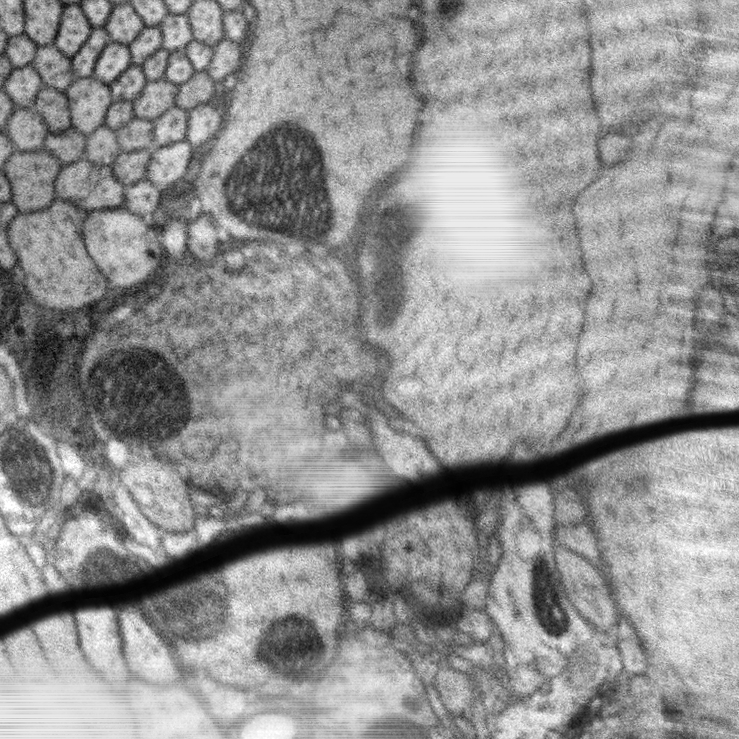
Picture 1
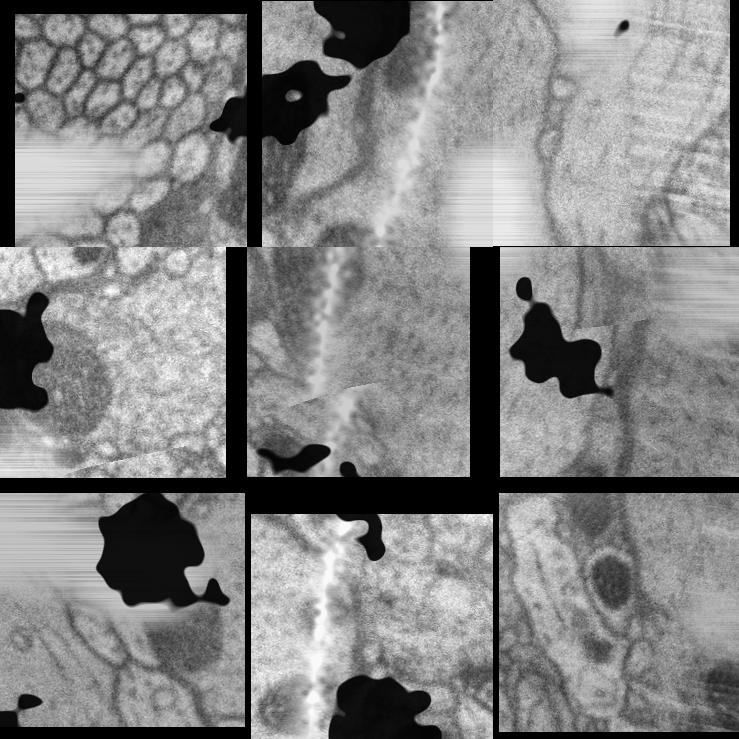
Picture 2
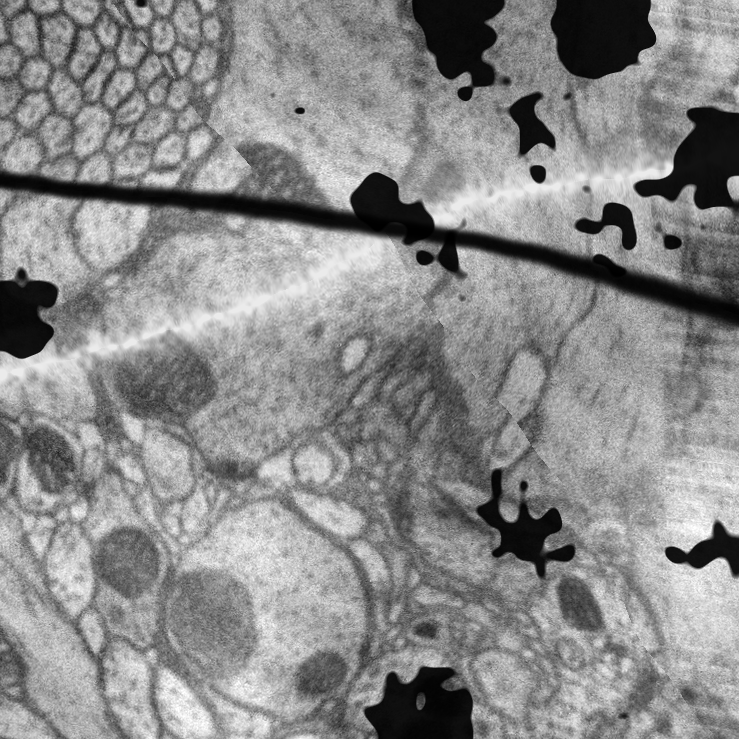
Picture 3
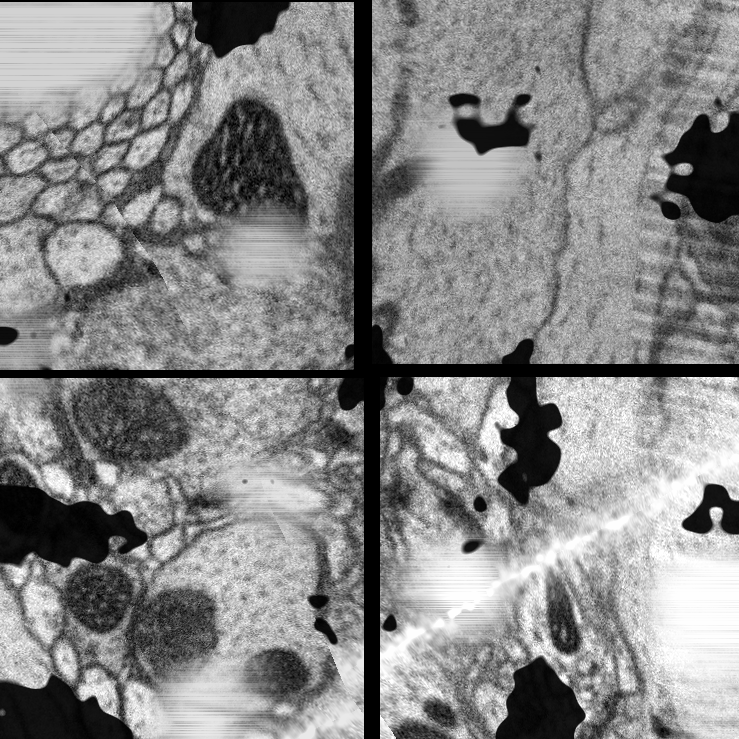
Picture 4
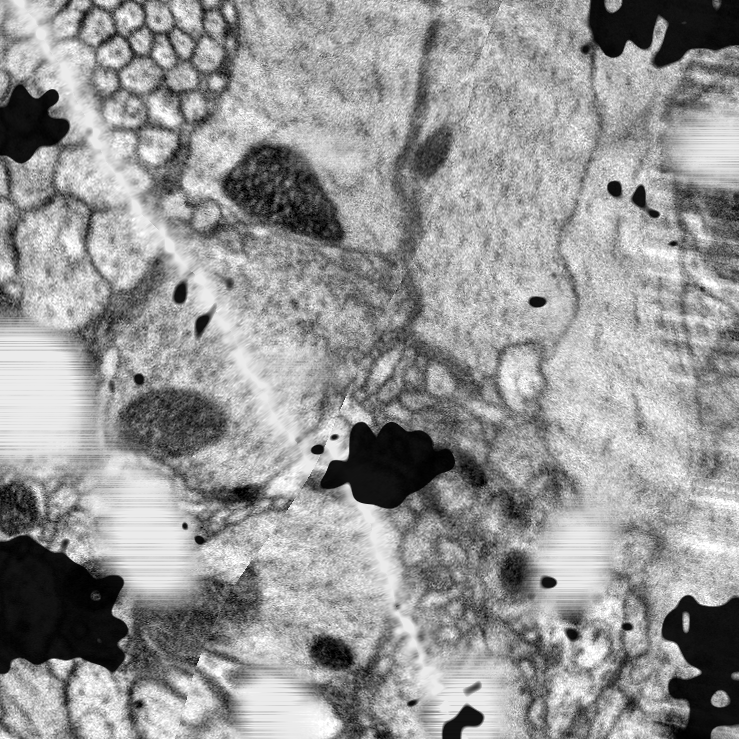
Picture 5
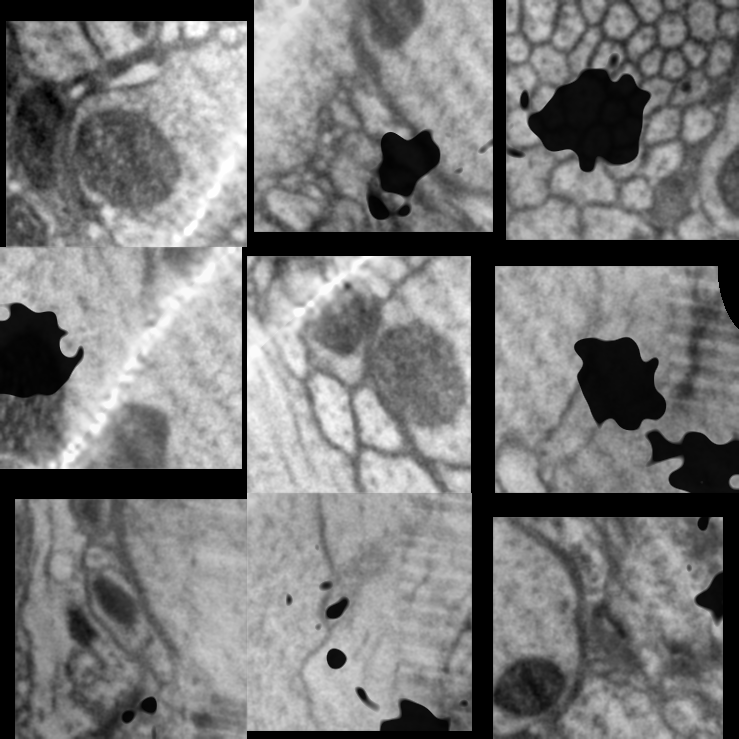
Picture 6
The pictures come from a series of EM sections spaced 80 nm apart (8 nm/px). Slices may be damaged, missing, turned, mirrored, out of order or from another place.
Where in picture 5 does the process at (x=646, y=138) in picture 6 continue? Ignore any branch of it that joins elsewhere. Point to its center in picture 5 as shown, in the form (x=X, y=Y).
(x=164, y=110)

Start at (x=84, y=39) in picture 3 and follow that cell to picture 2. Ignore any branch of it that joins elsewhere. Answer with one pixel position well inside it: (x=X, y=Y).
(x=67, y=69)

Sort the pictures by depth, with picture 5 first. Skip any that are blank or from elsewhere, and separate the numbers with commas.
5, 3, 4, 1, 6, 2

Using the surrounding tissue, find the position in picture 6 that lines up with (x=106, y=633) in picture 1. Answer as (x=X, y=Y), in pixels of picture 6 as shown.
(x=345, y=417)

